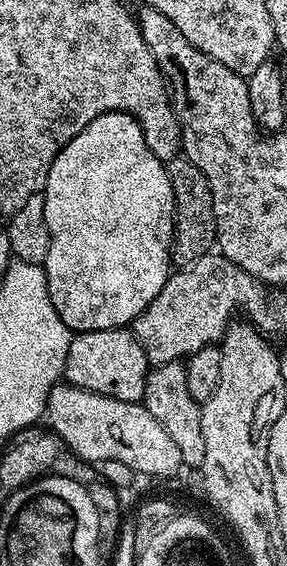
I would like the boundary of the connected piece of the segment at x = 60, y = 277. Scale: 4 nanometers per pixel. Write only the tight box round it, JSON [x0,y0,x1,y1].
[43,110,176,332]

